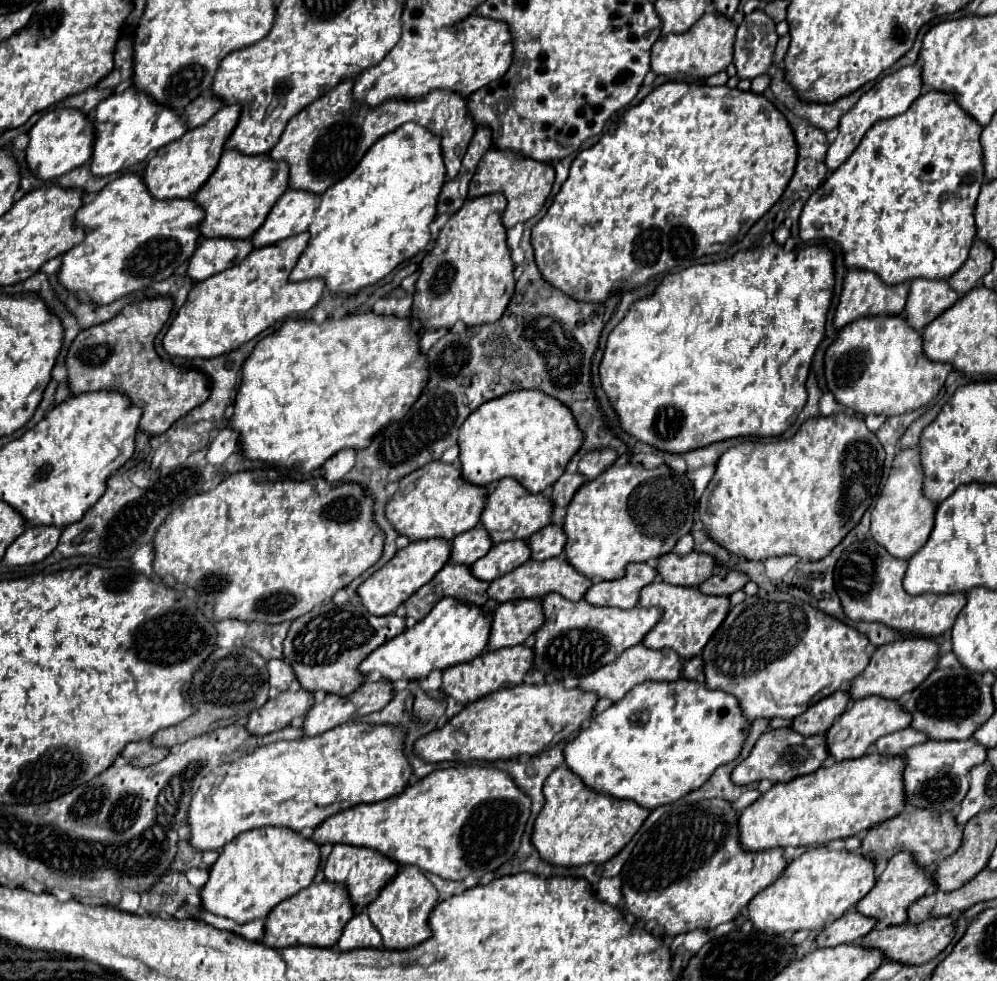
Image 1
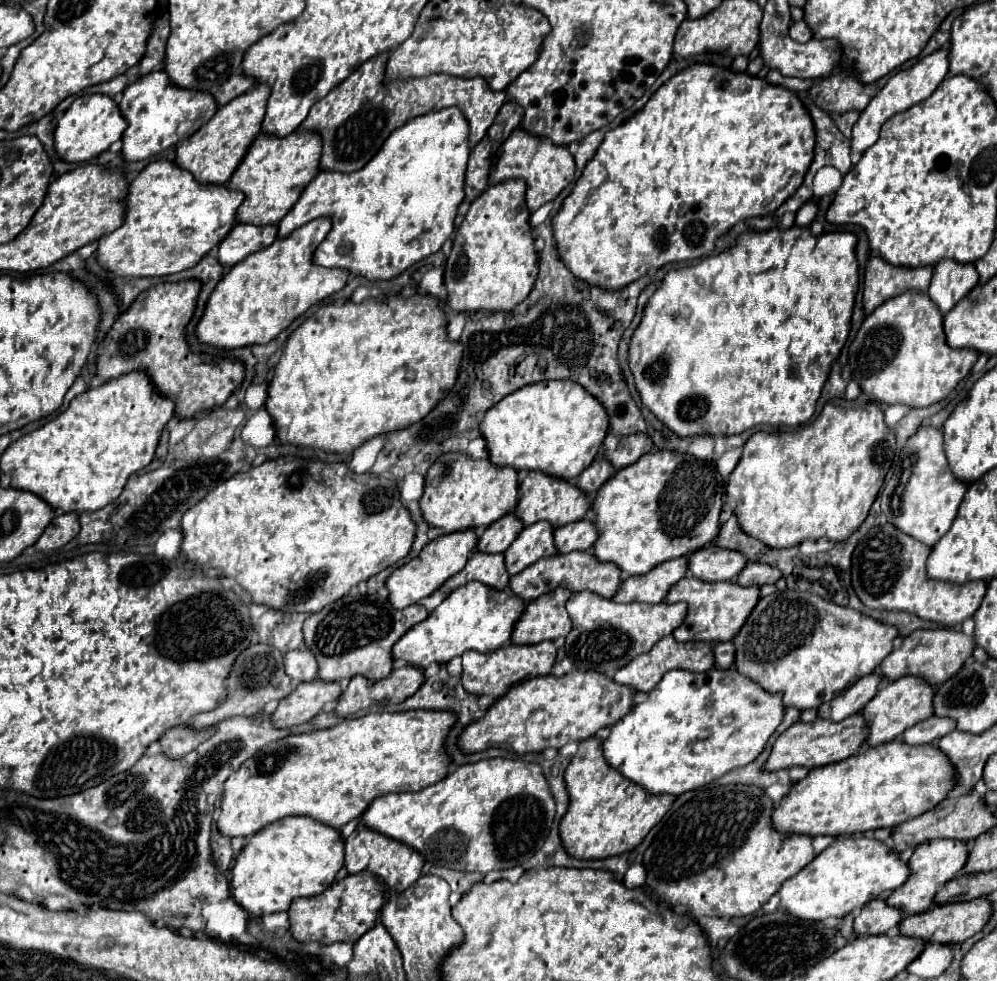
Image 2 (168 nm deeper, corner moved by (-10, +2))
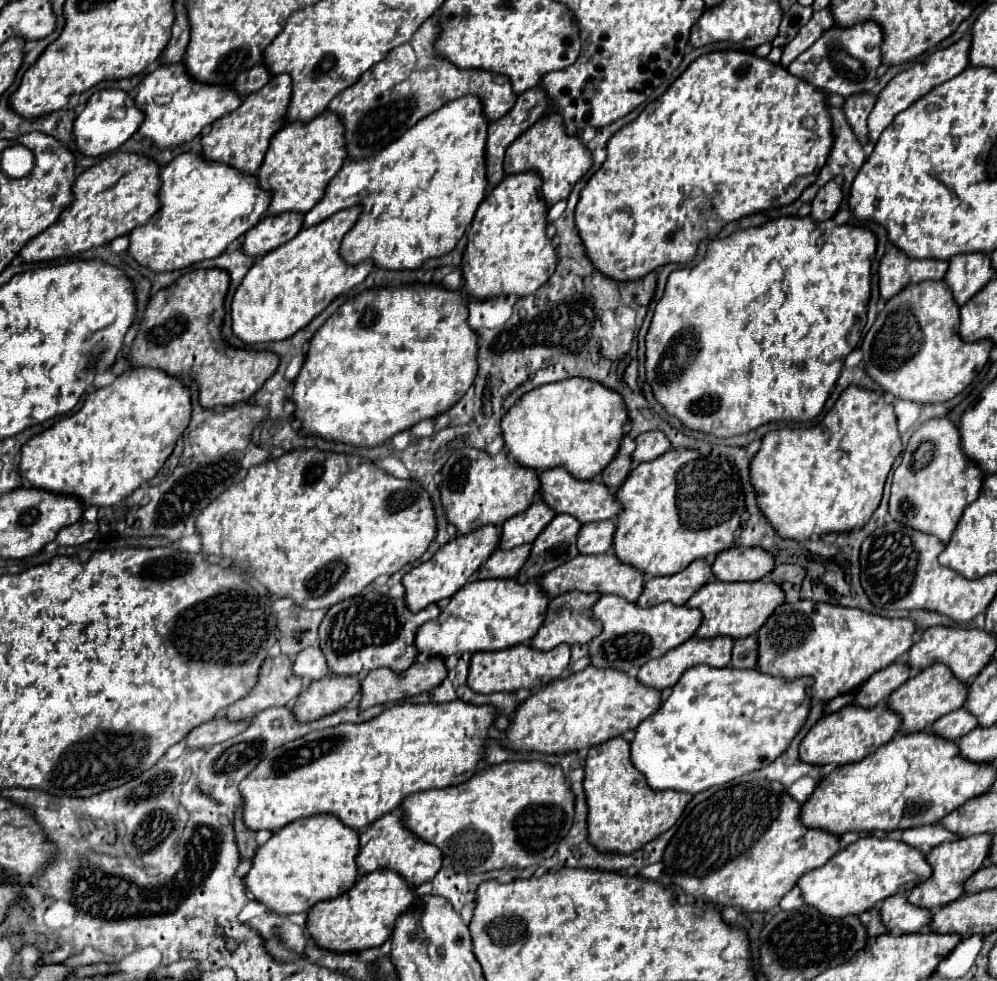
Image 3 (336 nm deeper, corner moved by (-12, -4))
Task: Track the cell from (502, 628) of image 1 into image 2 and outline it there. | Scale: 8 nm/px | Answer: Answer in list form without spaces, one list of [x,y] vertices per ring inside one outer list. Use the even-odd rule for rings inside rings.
[[[556,588],[540,596],[538,600],[528,602],[526,610],[512,630],[512,642],[538,644],[544,640],[564,638],[572,628],[572,622],[564,608],[570,594],[572,592],[568,592],[566,588]]]

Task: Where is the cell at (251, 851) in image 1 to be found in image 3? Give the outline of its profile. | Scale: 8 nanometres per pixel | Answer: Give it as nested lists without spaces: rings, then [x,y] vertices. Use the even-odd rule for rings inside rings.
[[[316,814],[296,820],[276,830],[274,836],[258,848],[254,864],[244,878],[246,886],[256,900],[276,914],[310,910],[316,902],[336,898],[356,884],[358,838],[358,832],[344,826],[334,814]]]

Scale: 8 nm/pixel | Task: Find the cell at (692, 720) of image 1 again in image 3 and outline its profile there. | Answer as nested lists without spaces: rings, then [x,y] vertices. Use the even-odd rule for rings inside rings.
[[[694,666],[682,674],[660,710],[638,726],[632,740],[632,764],[646,776],[654,790],[684,790],[690,794],[698,794],[712,786],[726,784],[742,774],[760,770],[772,764],[804,726],[812,706],[812,698],[808,694],[810,686],[812,678],[786,682],[784,678],[764,674],[756,668],[736,670],[728,666]]]

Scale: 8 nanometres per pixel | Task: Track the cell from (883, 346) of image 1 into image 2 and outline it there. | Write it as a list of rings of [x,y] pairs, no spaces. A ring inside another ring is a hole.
[[[904,292],[886,300],[864,318],[856,338],[848,348],[852,380],[876,402],[924,408],[944,400],[954,386],[970,372],[978,352],[972,348],[952,350],[946,344],[942,314],[926,292]]]

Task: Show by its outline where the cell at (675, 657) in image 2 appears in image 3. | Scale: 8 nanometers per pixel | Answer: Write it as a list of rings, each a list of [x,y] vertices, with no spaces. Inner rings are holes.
[[[716,636],[716,638],[690,638],[688,642],[680,644],[678,648],[670,650],[668,654],[664,654],[662,658],[658,660],[650,660],[644,664],[644,668],[640,668],[638,672],[638,680],[644,684],[644,686],[650,686],[650,688],[658,688],[658,690],[664,690],[664,688],[672,688],[680,676],[692,668],[692,666],[698,666],[698,664],[708,664],[708,666],[714,666],[714,668],[724,668],[728,666],[730,658],[732,658],[732,646],[734,646],[734,640],[732,638],[724,638],[724,636]]]

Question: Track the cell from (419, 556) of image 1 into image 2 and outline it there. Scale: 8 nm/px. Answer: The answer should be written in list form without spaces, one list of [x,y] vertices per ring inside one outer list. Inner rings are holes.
[[[460,530],[460,532],[452,532],[452,534],[446,534],[446,536],[440,536],[432,542],[428,542],[422,552],[412,558],[410,562],[402,564],[400,568],[394,570],[394,574],[388,576],[386,580],[386,588],[388,588],[388,600],[394,608],[402,610],[406,606],[412,606],[416,604],[418,600],[430,596],[434,590],[438,590],[446,578],[454,576],[456,572],[460,572],[466,564],[466,560],[470,558],[472,550],[476,548],[476,532],[474,530]]]

